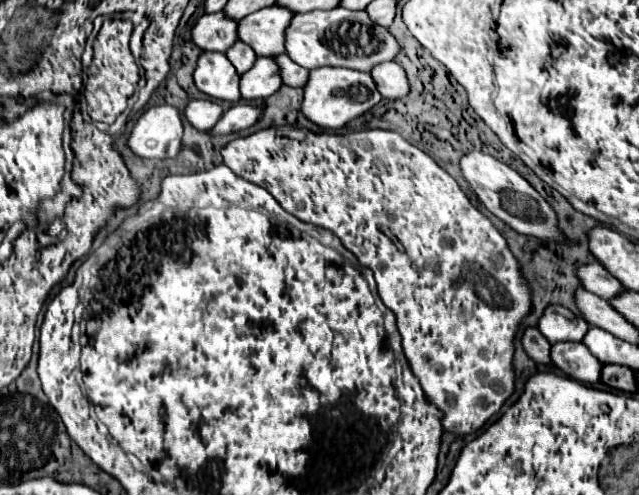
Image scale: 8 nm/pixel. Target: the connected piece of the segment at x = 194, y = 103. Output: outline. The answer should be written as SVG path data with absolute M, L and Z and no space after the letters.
M191 100L185 108L185 118L197 128L197 130L211 130L219 118L223 116L225 108L213 100Z

